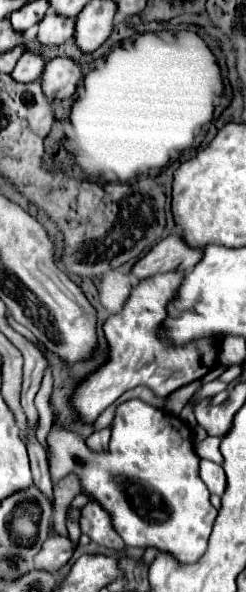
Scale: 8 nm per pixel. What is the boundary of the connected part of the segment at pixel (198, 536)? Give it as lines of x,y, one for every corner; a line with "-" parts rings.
132,399
120,405
116,411
108,453
92,451
78,433
54,427
46,437
51,480
55,485
69,473
76,473
82,493
88,495
90,501
96,501
110,515
114,531
124,539
126,545
144,549
156,547
160,553
172,555
180,565
196,563
206,551
218,511
210,503
210,491
198,475
200,457
192,449
190,437
192,431
180,417
168,415
162,409
156,409
140,399

